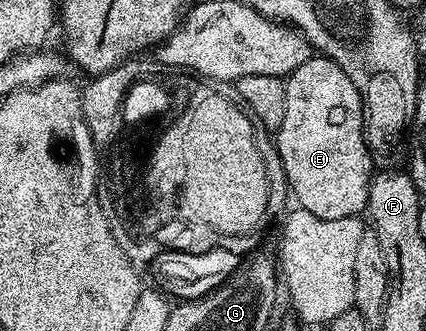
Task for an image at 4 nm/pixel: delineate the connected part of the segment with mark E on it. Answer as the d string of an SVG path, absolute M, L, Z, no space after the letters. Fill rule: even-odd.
M313 57L293 69L284 88L286 117L282 117L282 125L274 132L274 139L284 175L288 178L288 187L300 202L297 203L299 210L314 213L314 217L322 217L326 221L359 216L368 205L368 187L372 184L374 168L364 129L364 103L358 89L354 89L354 81L342 73L334 59Z

